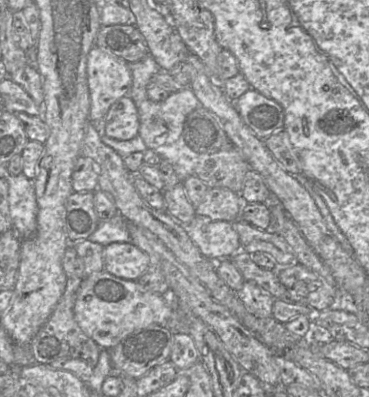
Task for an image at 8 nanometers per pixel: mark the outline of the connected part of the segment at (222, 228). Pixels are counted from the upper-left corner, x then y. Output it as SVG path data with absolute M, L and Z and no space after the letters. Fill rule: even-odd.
M196 215L187 225L187 230L202 255L212 261L231 258L241 251L239 235L233 222Z

